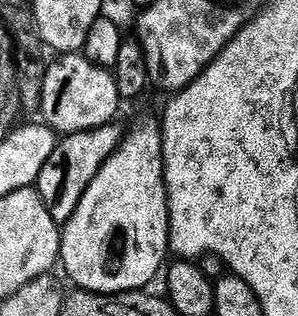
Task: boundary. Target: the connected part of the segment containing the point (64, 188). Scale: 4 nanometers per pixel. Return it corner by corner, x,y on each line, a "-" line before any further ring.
117,125
96,127
90,131
80,131
74,135
66,135
58,142
42,169
35,184
35,190
43,197
47,209
58,225
68,223
75,213
79,201
101,171
101,166
117,152
121,146
123,131

